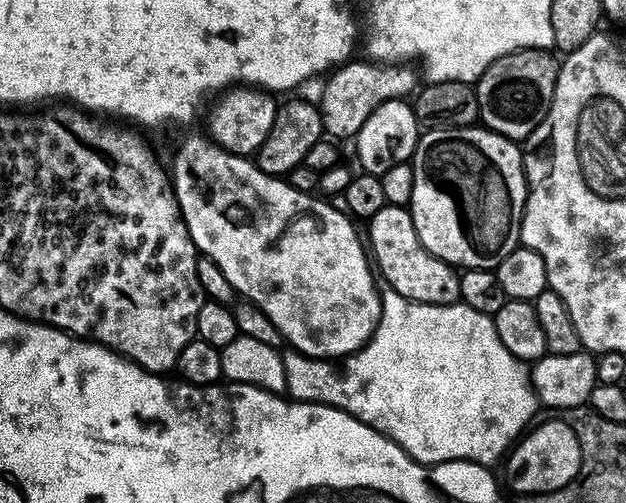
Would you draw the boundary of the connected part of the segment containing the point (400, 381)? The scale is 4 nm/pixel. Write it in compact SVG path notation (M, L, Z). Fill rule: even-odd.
M385 288L380 294L380 322L374 331L374 335L364 346L343 358L339 363L332 359L308 357L299 353L294 348L288 347L282 353L284 366L286 367L287 396L294 401L313 401L319 405L333 405L336 409L346 411L354 415L362 423L374 427L382 435L386 435L398 447L402 447L415 461L422 465L437 465L443 461L473 461L479 465L495 466L495 461L505 456L520 441L522 434L533 424L532 416L538 410L536 393L532 390L532 374L525 362L519 361L506 346L502 339L498 339L498 331L494 327L492 317L482 311L474 311L474 307L457 303L454 305L431 305L430 303L418 303L398 295L398 291Z

